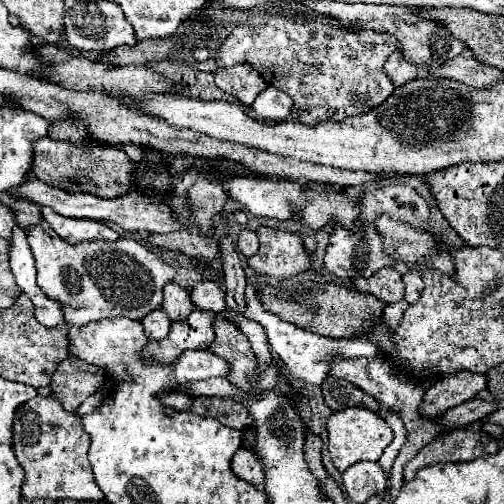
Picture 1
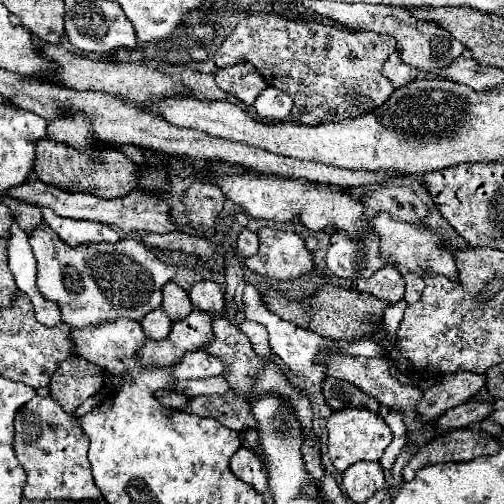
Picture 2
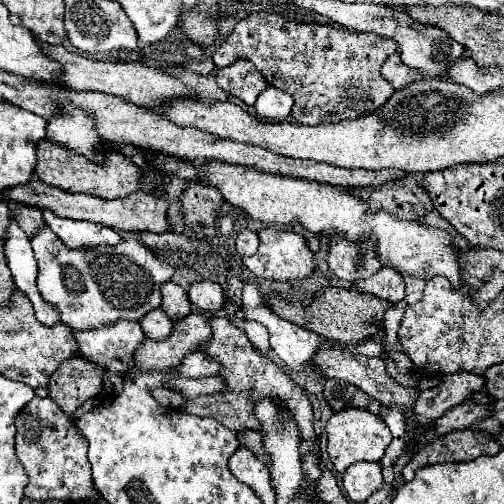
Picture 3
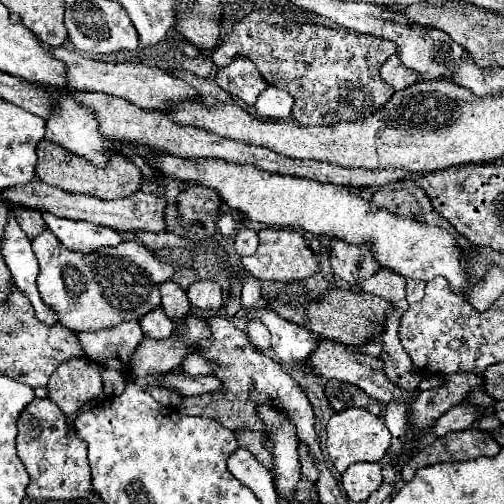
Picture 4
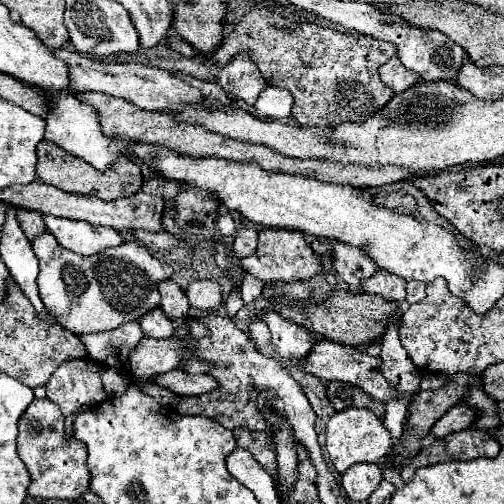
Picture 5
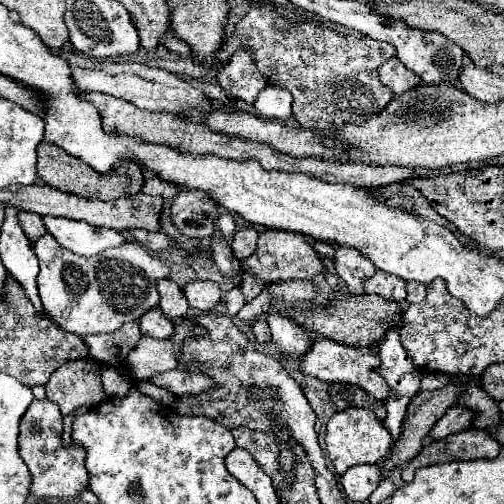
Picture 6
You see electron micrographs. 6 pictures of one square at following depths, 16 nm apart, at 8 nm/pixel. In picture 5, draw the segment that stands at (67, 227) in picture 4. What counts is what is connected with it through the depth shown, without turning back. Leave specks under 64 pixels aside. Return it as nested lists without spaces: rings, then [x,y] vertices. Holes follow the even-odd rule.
[[[43,215],[45,225],[56,240],[78,254],[96,254],[102,248],[118,246],[124,242],[120,232],[88,222],[78,222],[78,220],[68,220],[68,218],[56,218],[56,216]]]

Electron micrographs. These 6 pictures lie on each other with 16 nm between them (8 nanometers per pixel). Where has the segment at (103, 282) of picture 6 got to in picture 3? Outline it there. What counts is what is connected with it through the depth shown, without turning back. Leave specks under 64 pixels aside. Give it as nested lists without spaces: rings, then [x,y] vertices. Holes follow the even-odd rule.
[[[44,224],[40,232],[36,232],[30,238],[34,256],[38,260],[38,290],[46,302],[52,302],[60,310],[60,320],[74,328],[74,330],[84,330],[84,328],[100,328],[104,324],[112,324],[120,318],[126,320],[142,320],[144,314],[148,314],[154,308],[160,308],[162,294],[160,286],[166,284],[174,276],[174,268],[162,260],[158,260],[144,244],[138,240],[122,240],[114,246],[104,244],[96,248],[78,248],[72,250],[62,240]]]

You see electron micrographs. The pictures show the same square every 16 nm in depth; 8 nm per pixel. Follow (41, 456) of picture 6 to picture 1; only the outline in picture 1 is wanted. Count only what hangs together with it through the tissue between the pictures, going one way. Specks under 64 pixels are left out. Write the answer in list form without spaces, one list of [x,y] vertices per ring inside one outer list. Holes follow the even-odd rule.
[[[36,396],[24,402],[14,414],[12,426],[12,450],[20,466],[24,468],[22,496],[26,500],[50,498],[50,500],[104,500],[100,486],[96,486],[90,460],[88,460],[90,436],[82,426],[78,412],[68,412],[56,396]]]

